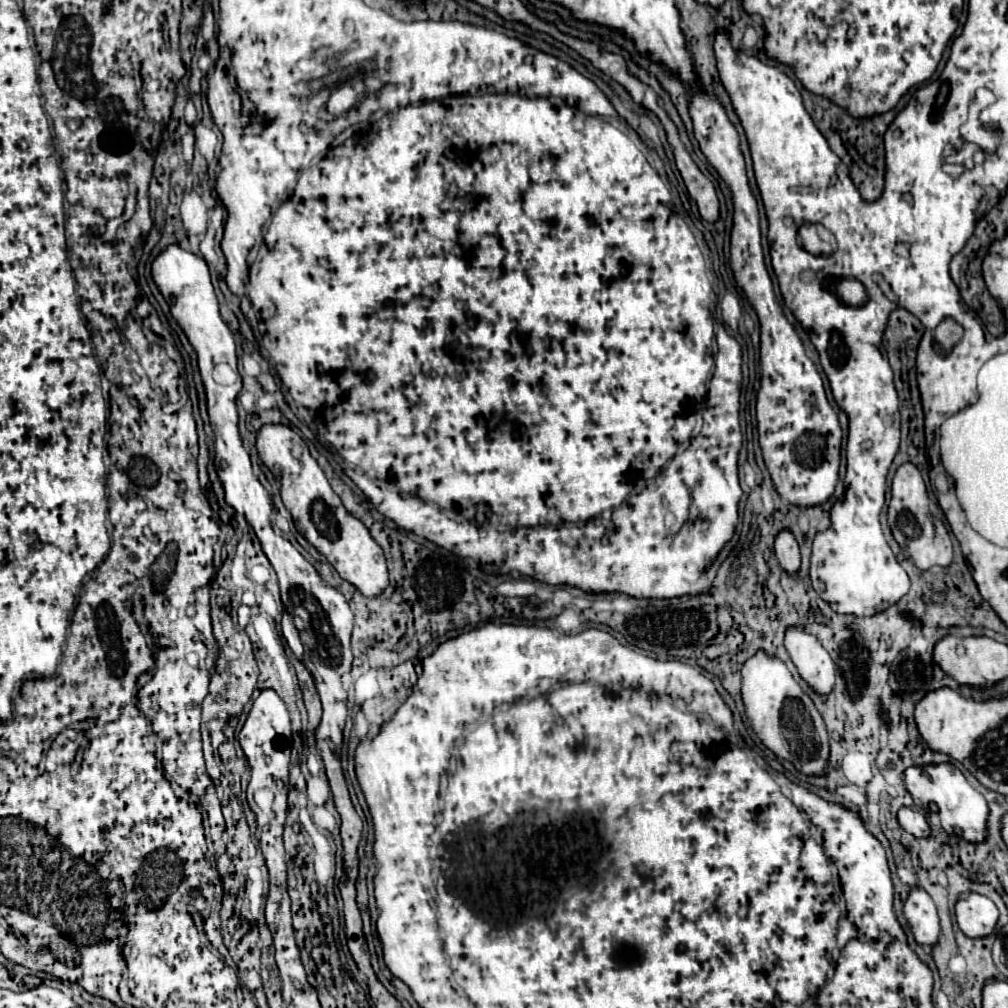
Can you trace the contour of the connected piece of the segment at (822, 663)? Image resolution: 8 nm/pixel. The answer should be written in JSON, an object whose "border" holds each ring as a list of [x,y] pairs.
{"border":[[[789,628],[785,634],[785,648],[799,672],[799,676],[821,696],[831,694],[835,684],[835,664],[819,640],[803,628]]]}

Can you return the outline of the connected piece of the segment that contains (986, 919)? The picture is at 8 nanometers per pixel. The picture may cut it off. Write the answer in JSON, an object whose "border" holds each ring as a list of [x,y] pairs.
{"border":[[[971,894],[967,900],[957,902],[955,916],[967,938],[983,938],[995,930],[999,910],[987,896]]]}

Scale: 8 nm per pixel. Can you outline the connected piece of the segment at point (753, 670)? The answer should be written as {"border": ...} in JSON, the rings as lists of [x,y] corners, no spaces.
{"border":[[[757,652],[753,658],[749,658],[743,666],[743,702],[745,712],[753,724],[753,730],[757,738],[779,758],[791,762],[799,772],[807,776],[823,776],[827,772],[827,760],[829,760],[829,736],[823,726],[821,714],[815,710],[811,698],[799,688],[799,684],[793,680],[791,672],[783,662],[779,662],[775,656],[769,656],[765,652]]]}

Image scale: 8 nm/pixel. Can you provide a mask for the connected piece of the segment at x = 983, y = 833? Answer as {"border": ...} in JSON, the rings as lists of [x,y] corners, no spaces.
{"border":[[[953,764],[911,768],[905,774],[905,784],[909,794],[913,796],[913,802],[921,806],[925,812],[931,812],[931,804],[937,806],[941,828],[947,834],[959,836],[973,844],[987,840],[987,818],[989,818],[987,800],[965,780],[965,776]]]}

